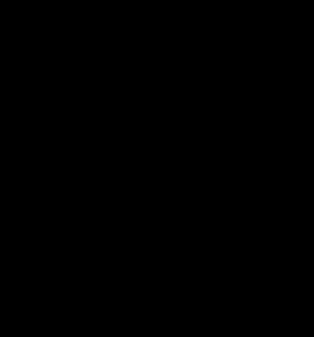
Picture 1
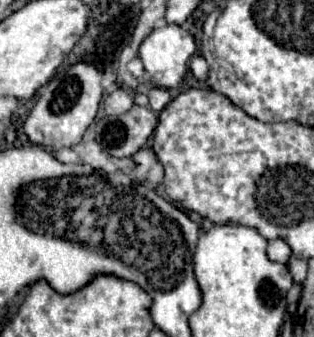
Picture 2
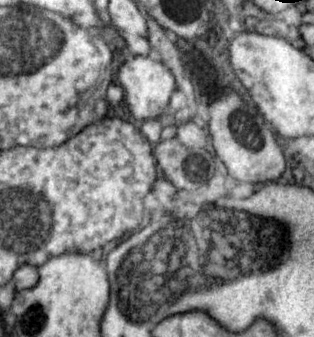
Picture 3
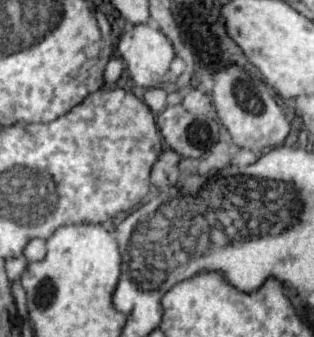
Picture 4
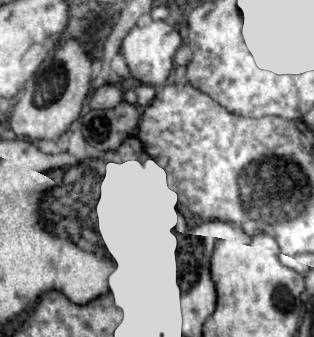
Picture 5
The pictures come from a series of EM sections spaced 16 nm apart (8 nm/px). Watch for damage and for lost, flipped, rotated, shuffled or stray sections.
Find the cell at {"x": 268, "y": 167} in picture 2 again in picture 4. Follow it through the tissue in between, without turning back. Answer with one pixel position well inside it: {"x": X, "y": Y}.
{"x": 84, "y": 167}

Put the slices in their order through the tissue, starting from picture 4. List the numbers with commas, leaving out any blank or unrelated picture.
4, 2, 3, 5

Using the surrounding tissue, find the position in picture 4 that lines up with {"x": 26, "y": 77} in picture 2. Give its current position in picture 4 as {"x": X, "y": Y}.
{"x": 287, "y": 77}

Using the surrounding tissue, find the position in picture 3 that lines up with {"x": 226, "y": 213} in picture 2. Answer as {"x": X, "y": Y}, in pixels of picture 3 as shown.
{"x": 79, "y": 241}

